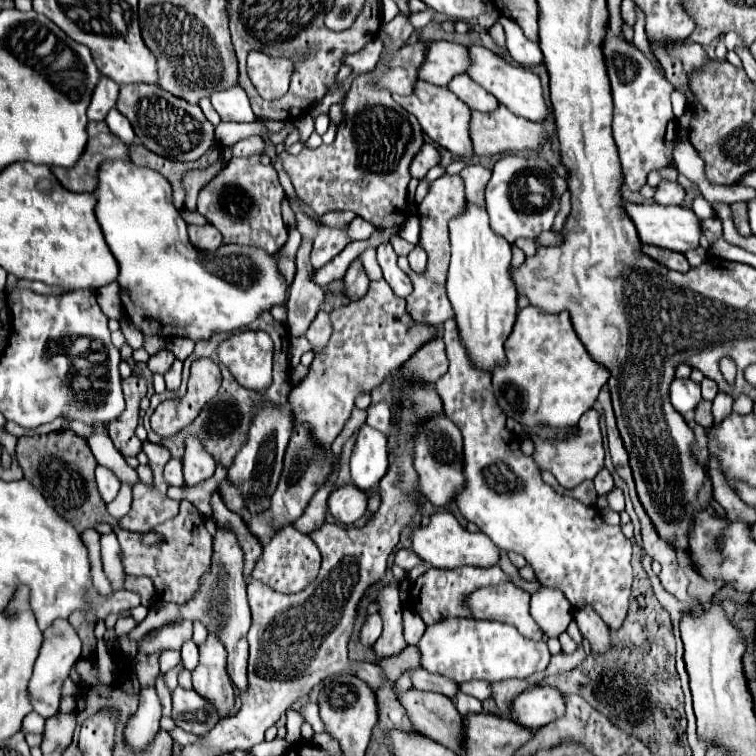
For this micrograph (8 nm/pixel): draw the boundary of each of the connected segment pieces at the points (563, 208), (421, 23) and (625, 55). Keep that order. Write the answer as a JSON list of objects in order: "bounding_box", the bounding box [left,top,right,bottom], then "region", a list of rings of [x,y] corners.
[{"bounding_box":[552,193,570,231],"region":[[[564,193],[564,195],[562,195],[562,201],[560,201],[560,211],[558,211],[558,217],[556,217],[554,225],[552,225],[552,231],[560,231],[568,215],[570,215],[570,193]]]},{"bounding_box":[409,9,434,29],"region":[[[429,9],[418,13],[410,13],[409,21],[415,29],[426,26],[433,19],[434,11]]]},{"bounding_box":[604,31,678,191],"region":[[[608,31],[606,35],[604,57],[612,83],[612,133],[624,171],[624,189],[640,191],[646,185],[650,171],[662,167],[676,169],[672,151],[678,141],[678,121],[670,105],[670,93],[674,91],[674,87],[634,45],[628,45],[622,37],[614,37],[612,31]]]}]

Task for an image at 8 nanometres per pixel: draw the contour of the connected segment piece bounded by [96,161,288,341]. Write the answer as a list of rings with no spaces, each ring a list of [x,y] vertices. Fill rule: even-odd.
[[[108,161],[100,167],[98,173],[100,185],[96,189],[96,217],[98,223],[104,231],[104,239],[112,251],[112,255],[116,257],[118,265],[120,265],[120,275],[118,275],[118,285],[120,285],[120,301],[124,305],[124,311],[128,315],[128,319],[136,325],[136,329],[142,335],[156,335],[162,339],[174,339],[174,337],[186,337],[192,341],[200,341],[200,339],[210,339],[214,333],[230,333],[236,329],[242,329],[246,325],[250,325],[254,319],[260,317],[260,313],[270,311],[274,305],[284,305],[286,297],[288,297],[288,281],[282,277],[278,263],[274,259],[274,255],[266,253],[264,249],[254,249],[252,245],[220,245],[216,251],[202,251],[202,249],[194,249],[194,245],[190,245],[188,241],[188,233],[186,233],[186,223],[180,217],[178,209],[174,209],[172,205],[172,193],[170,193],[170,183],[156,171],[148,169],[148,167],[138,167],[130,161]]]

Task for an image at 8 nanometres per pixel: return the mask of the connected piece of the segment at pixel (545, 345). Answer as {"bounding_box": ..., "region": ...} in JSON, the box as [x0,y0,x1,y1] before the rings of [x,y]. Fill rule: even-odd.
{"bounding_box":[492,305,610,427],"region":[[[528,305],[518,311],[516,325],[506,341],[506,357],[508,365],[496,367],[492,371],[492,383],[494,383],[494,393],[498,399],[498,405],[506,413],[506,417],[514,417],[522,425],[534,427],[534,425],[550,425],[550,427],[570,427],[576,425],[578,419],[594,405],[600,387],[608,381],[610,371],[596,363],[582,341],[578,339],[570,317],[566,311],[544,315],[540,309]]]}

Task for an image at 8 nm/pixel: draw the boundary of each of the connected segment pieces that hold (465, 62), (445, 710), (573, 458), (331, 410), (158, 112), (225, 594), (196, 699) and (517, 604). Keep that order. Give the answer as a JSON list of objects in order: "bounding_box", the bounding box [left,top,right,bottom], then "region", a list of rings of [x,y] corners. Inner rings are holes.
[{"bounding_box":[420,41,470,87],"region":[[[430,41],[426,61],[420,69],[420,79],[432,85],[446,87],[452,77],[456,77],[458,73],[466,73],[466,67],[470,67],[470,55],[464,45]]]},{"bounding_box":[398,687,464,753],"region":[[[412,687],[398,699],[406,707],[412,725],[422,735],[456,753],[462,751],[464,717],[458,713],[450,697],[442,693],[418,691]]]},{"bounding_box":[532,409,604,489],"region":[[[590,409],[582,421],[580,421],[580,431],[576,435],[566,437],[564,441],[556,441],[556,439],[540,439],[540,437],[532,437],[536,451],[534,451],[534,461],[538,463],[538,467],[542,471],[550,471],[558,483],[566,489],[574,489],[576,485],[580,485],[586,479],[594,479],[596,473],[604,467],[604,445],[602,445],[602,435],[600,435],[600,425],[598,425],[598,411]]]},{"bounding_box":[288,279,438,449],"region":[[[384,279],[370,281],[370,289],[362,299],[334,309],[330,319],[334,331],[326,351],[314,357],[308,377],[288,395],[294,425],[308,423],[310,435],[322,445],[322,449],[330,449],[332,441],[350,419],[354,397],[378,387],[388,373],[396,371],[398,365],[406,363],[416,349],[438,333],[432,327],[416,325],[406,311],[406,301],[394,295]]]},{"bounding_box":[118,85,216,161],"region":[[[122,85],[118,97],[118,111],[128,117],[138,141],[172,161],[196,161],[200,159],[212,145],[216,145],[214,125],[204,117],[198,105],[192,105],[172,93],[164,91],[160,85]]]},{"bounding_box":[174,525,250,691],"region":[[[216,525],[216,535],[212,541],[210,571],[200,579],[198,593],[194,593],[194,597],[188,603],[174,609],[184,619],[202,621],[202,625],[210,633],[218,633],[218,641],[222,641],[222,645],[226,647],[226,653],[228,653],[228,663],[226,663],[228,675],[240,691],[244,691],[248,687],[248,681],[246,681],[246,661],[248,661],[246,633],[250,629],[250,607],[246,601],[246,581],[242,577],[242,561],[244,561],[244,553],[238,545],[238,539],[234,537],[234,531]]]},{"bounding_box":[172,687,218,735],"region":[[[182,687],[172,691],[172,719],[180,729],[194,735],[204,735],[218,723],[216,711],[196,691]]]},{"bounding_box":[468,583,542,639],"region":[[[514,583],[482,587],[468,597],[468,605],[476,619],[500,621],[514,625],[528,639],[542,639],[540,627],[530,617],[530,593]]]}]

